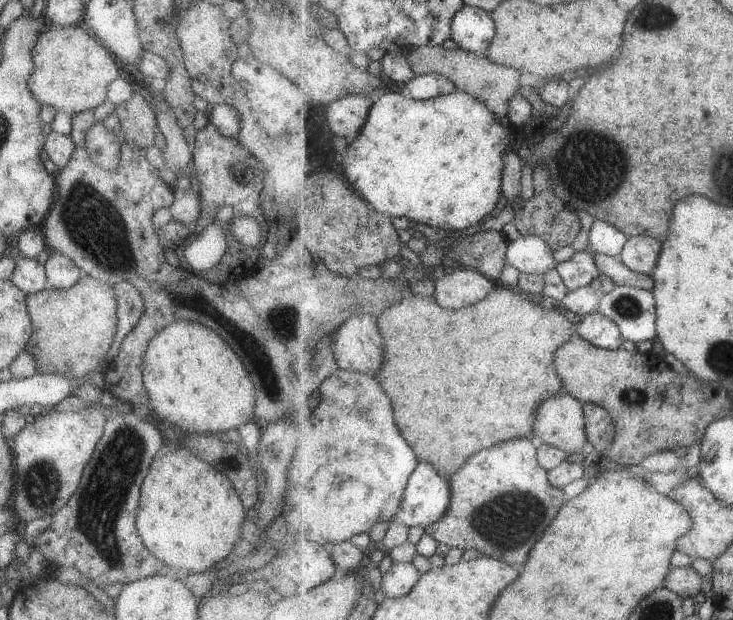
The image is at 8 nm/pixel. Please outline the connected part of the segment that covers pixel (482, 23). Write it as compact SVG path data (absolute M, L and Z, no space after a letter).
M465 5L452 22L451 39L459 48L485 54L497 34L492 13Z

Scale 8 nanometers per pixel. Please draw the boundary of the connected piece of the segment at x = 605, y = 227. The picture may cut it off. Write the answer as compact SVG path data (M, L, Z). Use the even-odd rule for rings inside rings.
M593 220L589 233L591 248L595 253L601 252L619 257L628 241L628 236L604 220Z

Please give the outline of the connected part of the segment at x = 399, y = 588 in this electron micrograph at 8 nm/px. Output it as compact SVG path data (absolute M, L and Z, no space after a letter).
M392 563L388 571L382 576L381 589L386 597L407 596L419 579L421 572L412 563Z

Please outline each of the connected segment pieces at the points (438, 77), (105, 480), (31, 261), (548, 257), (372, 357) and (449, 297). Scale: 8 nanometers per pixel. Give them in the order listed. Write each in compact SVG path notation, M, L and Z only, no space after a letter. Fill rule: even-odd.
M439 73L416 75L413 80L404 84L402 93L410 99L433 99L441 95L453 94L459 90L447 76Z
M135 410L114 412L107 418L73 494L34 540L33 546L49 562L48 573L63 566L75 568L102 589L114 582L127 584L148 576L168 576L168 566L147 550L135 528L140 486L151 460L163 446L162 427L151 416L141 416Z
M17 257L14 260L14 271L10 281L25 294L50 288L44 266L35 258Z
M520 235L510 242L507 260L519 272L544 275L558 268L553 258L553 246L537 235Z
M351 314L333 335L333 354L341 369L377 377L383 366L384 336L372 314Z
M464 265L434 282L433 294L437 302L445 308L453 309L467 308L481 302L497 286L496 282L481 271Z

